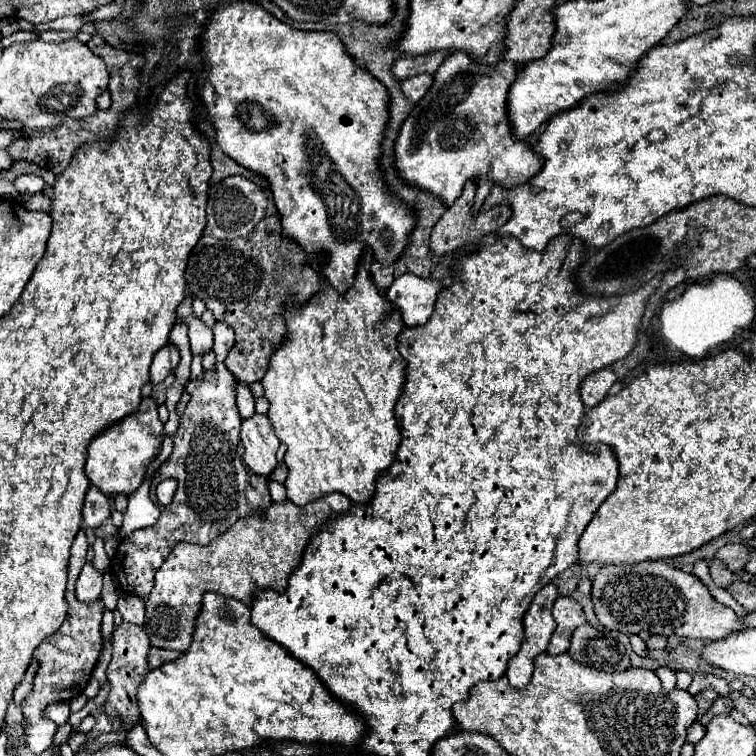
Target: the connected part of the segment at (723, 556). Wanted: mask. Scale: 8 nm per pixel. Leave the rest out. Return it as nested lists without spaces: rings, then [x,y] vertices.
[[[731,542],[731,544],[725,544],[717,552],[717,558],[723,560],[731,572],[737,572],[737,570],[745,568],[745,564],[749,562],[749,554],[751,554],[751,550],[745,542]]]

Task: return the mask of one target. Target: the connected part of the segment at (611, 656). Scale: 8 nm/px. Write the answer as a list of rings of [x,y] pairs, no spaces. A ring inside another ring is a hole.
[[[583,624],[575,628],[571,636],[569,656],[585,666],[593,666],[605,672],[623,672],[629,668],[629,656],[625,646],[607,632]]]

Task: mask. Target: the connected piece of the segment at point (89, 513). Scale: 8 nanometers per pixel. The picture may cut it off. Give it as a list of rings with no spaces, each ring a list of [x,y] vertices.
[[[95,486],[89,488],[87,496],[85,496],[85,506],[83,506],[83,520],[85,526],[89,528],[99,528],[107,518],[111,516],[111,508],[109,508],[109,500],[103,492],[99,492]]]

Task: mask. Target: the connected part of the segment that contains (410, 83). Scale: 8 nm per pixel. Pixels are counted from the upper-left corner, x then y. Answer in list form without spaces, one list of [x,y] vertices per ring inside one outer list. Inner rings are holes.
[[[419,74],[419,76],[403,80],[403,92],[405,92],[405,96],[409,100],[419,102],[425,96],[425,92],[429,90],[431,84],[433,84],[433,76],[431,74]]]

